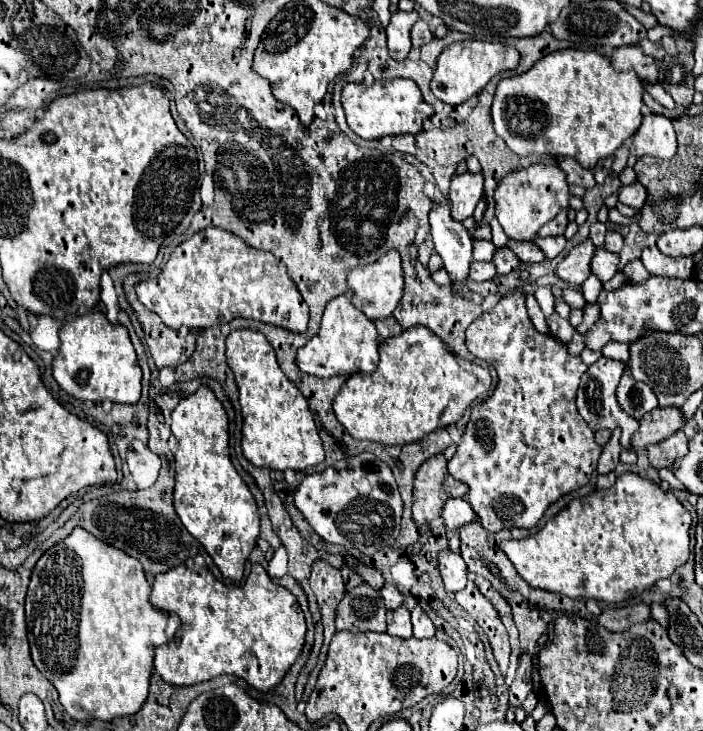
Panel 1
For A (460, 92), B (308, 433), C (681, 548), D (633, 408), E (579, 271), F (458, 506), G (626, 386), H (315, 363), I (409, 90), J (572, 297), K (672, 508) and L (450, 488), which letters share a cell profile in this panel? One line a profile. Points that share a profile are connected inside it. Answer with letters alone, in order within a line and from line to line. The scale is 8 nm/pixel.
A
B
C K
D G
E
F
H
I
J
L

